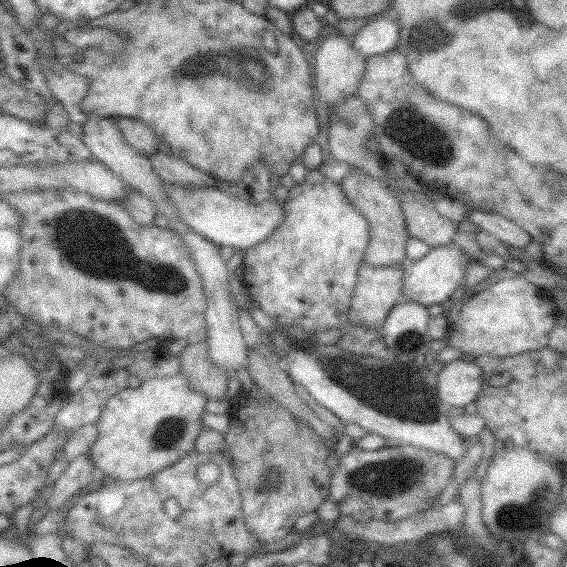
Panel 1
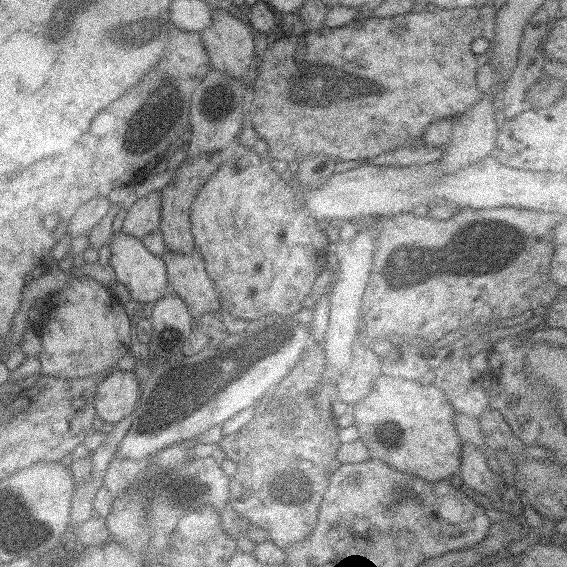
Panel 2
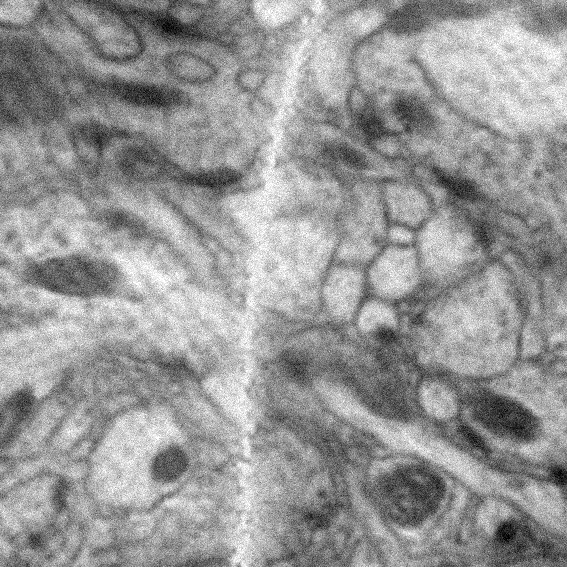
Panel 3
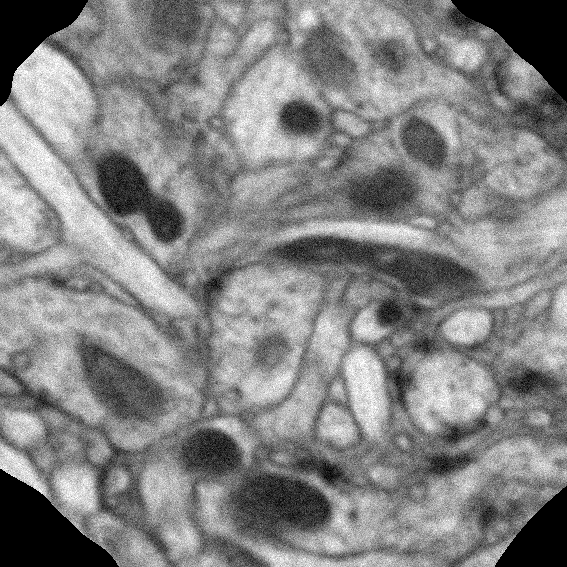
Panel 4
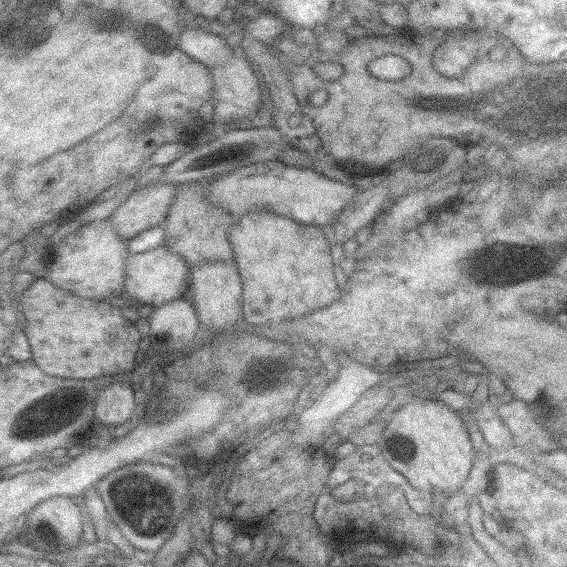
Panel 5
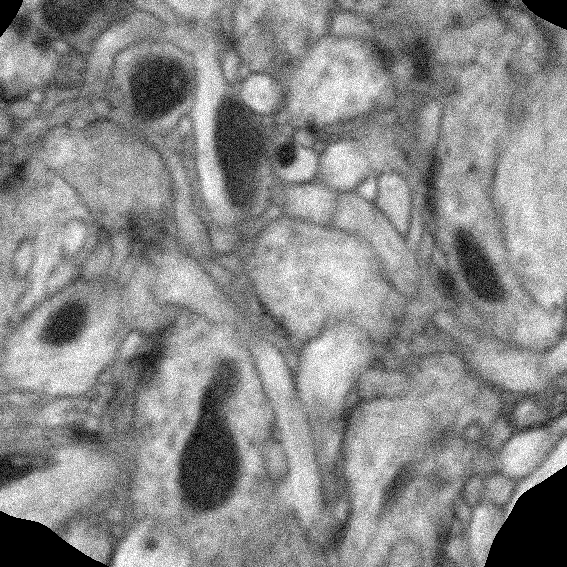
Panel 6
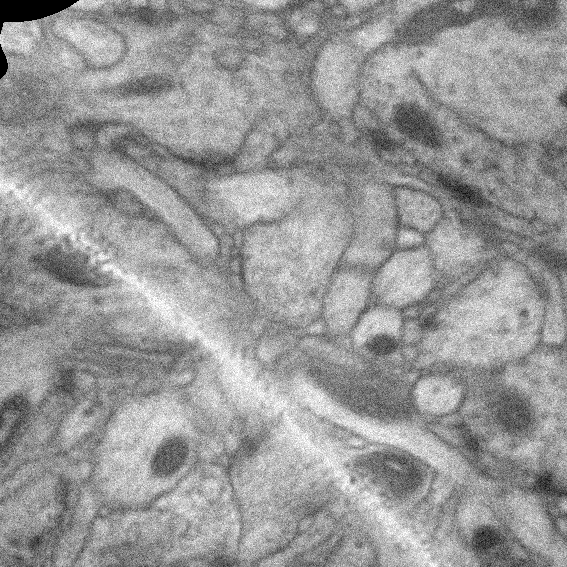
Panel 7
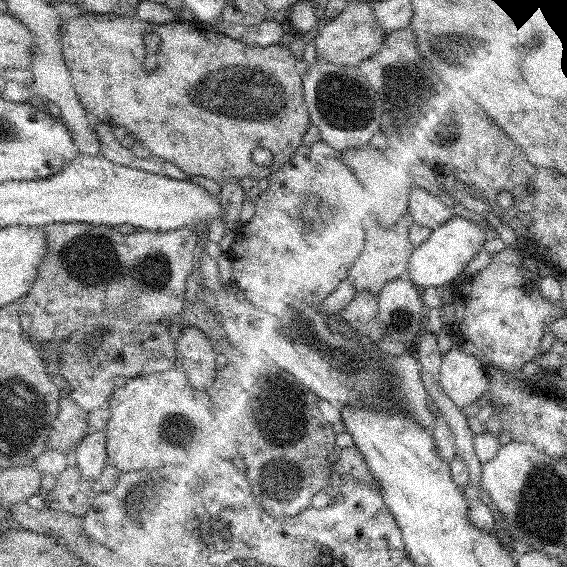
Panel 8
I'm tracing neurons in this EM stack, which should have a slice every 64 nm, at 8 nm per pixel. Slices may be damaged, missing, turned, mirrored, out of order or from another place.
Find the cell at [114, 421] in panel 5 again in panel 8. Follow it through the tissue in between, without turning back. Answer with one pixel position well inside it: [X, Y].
[464, 379]

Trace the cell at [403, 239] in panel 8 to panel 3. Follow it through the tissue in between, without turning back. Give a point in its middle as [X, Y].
[346, 288]

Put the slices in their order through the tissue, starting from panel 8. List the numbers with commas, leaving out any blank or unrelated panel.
8, 4, 2, 1, 6, 7, 3, 5

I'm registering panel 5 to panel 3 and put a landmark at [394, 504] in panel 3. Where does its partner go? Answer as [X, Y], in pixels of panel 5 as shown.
[162, 514]

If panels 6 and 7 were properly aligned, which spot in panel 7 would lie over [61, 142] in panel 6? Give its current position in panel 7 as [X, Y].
[274, 534]

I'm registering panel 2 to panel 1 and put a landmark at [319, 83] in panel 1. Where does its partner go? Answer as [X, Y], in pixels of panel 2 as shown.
[250, 72]

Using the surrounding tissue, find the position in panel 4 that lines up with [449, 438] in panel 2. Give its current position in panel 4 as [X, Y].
[258, 67]

